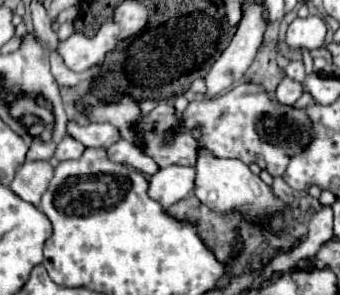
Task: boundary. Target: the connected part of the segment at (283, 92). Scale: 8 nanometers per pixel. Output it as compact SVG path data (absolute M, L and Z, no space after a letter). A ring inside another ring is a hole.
M284 77L276 89L276 101L282 105L292 105L300 95L302 95L302 85L288 77Z

